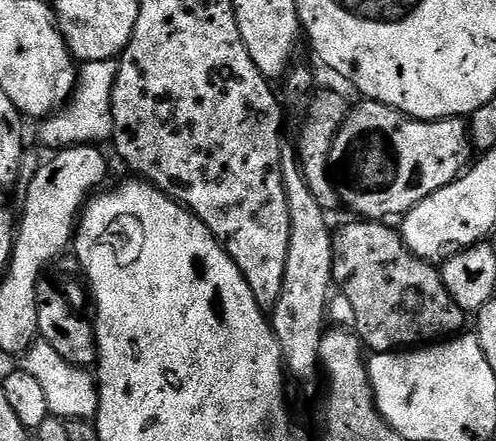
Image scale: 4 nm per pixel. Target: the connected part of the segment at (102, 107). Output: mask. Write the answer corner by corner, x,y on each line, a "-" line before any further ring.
89,61
79,68
78,83
75,85
74,96
69,103
56,114
39,122
36,133
37,144
49,151
69,149
76,145
98,145
113,136
114,121
111,113
112,91
118,77
118,61

